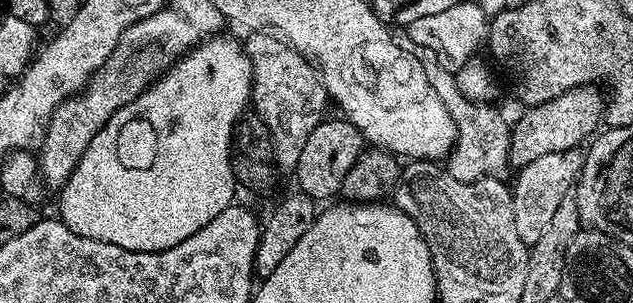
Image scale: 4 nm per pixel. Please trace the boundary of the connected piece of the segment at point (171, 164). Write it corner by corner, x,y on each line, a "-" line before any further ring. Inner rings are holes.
213,36
210,40
208,38
202,39
200,43
180,57
176,63
164,69
160,78
154,79
135,99
127,102
127,106
119,109
93,135
91,142
83,150
73,173
59,190
59,196
61,196
59,219
72,232
83,238
95,238
99,242
111,242
111,246
123,246
123,250
158,252
159,250
167,250
171,246
179,246
179,242
191,238
191,234
203,230
203,226
207,226
207,222
211,222
211,218
223,214
223,210
227,210
230,204
234,203
235,181
233,179
233,167
229,161
229,144
233,140
233,127
237,125
242,116
246,115
247,109
250,107
252,94
251,62
247,58
242,41
240,39
232,40
229,36

